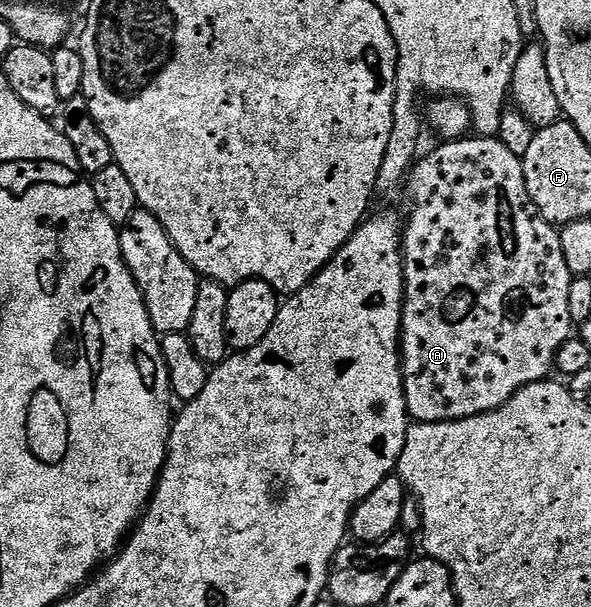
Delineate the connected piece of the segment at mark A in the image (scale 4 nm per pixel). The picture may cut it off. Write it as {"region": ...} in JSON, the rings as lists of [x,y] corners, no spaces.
{"region":[[[465,137],[439,144],[429,155],[421,154],[412,164],[406,176],[406,191],[412,198],[412,212],[402,227],[402,246],[404,248],[404,312],[400,322],[400,361],[404,368],[404,392],[409,416],[417,423],[441,423],[490,413],[514,393],[526,385],[545,382],[548,374],[553,374],[558,357],[558,349],[567,339],[573,338],[574,324],[570,317],[570,285],[573,275],[566,256],[562,253],[559,230],[547,223],[542,213],[534,205],[526,189],[524,164],[503,144],[499,137]]]}

